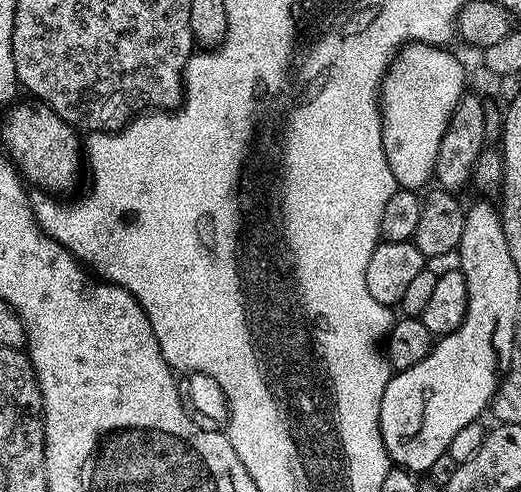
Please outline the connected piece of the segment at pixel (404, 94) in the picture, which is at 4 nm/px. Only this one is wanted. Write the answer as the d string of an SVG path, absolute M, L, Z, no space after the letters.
M409 43L399 48L391 66L387 68L382 83L379 84L379 114L383 116L383 142L385 161L393 173L396 184L402 190L418 192L428 182L432 182L437 161L437 148L441 146L441 137L449 125L451 115L457 109L465 94L463 86L467 75L459 64L459 59L446 46L429 43Z

